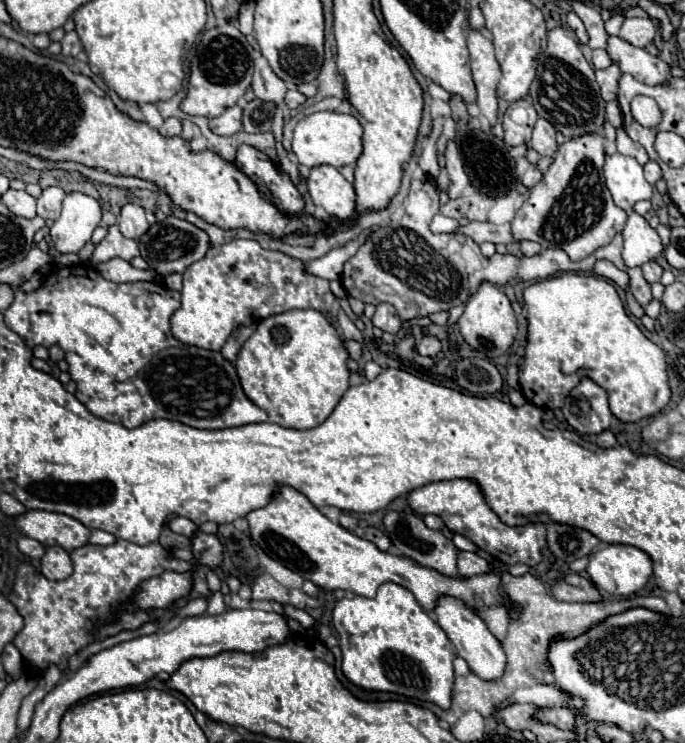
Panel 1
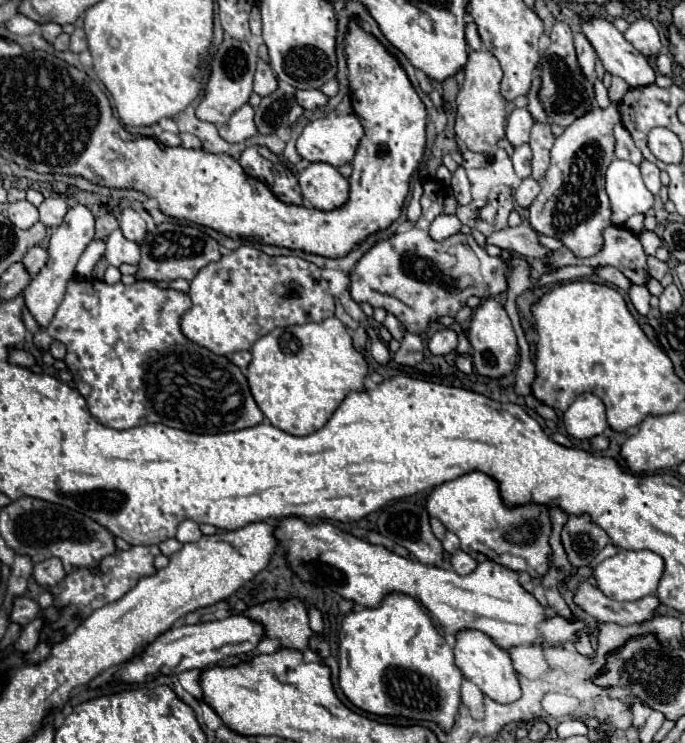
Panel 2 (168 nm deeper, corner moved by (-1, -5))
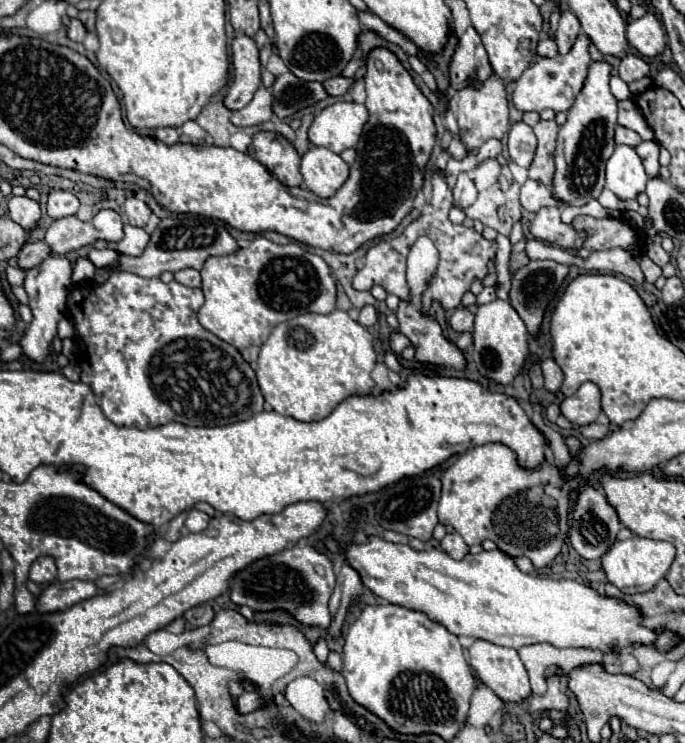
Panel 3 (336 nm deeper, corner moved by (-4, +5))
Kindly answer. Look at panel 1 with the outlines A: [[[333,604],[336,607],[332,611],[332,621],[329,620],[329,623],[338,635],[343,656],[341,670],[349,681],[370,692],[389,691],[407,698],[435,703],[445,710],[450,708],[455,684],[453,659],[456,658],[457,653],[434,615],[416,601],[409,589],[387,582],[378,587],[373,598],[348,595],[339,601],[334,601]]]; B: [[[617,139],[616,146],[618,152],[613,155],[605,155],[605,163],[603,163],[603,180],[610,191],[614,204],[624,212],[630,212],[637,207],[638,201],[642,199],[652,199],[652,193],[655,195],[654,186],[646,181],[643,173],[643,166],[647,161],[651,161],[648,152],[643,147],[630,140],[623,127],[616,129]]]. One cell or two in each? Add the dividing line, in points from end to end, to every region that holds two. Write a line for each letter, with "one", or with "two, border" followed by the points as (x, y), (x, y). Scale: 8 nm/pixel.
A: one
B: two, border (618, 152), (631, 156), (642, 166)

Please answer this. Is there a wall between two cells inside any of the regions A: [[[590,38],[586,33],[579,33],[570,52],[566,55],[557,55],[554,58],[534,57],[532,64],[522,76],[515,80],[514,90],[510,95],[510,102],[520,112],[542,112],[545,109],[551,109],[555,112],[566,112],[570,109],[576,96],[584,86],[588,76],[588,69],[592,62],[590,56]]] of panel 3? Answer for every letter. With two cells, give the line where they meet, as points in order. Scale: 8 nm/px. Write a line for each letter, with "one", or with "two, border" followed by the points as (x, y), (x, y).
A: one

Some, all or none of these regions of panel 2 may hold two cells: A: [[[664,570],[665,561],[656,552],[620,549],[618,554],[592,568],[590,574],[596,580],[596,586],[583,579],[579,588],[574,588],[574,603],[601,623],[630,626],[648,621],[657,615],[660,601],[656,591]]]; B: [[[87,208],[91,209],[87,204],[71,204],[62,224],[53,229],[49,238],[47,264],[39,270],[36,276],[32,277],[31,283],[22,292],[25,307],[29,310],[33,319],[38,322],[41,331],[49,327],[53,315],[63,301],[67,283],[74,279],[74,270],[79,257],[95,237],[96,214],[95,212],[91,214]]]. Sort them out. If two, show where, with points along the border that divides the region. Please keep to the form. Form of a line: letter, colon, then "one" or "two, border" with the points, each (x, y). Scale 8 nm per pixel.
A: two, border (596, 586), (608, 597), (613, 597), (617, 600), (634, 600), (649, 594), (655, 595)
B: one

